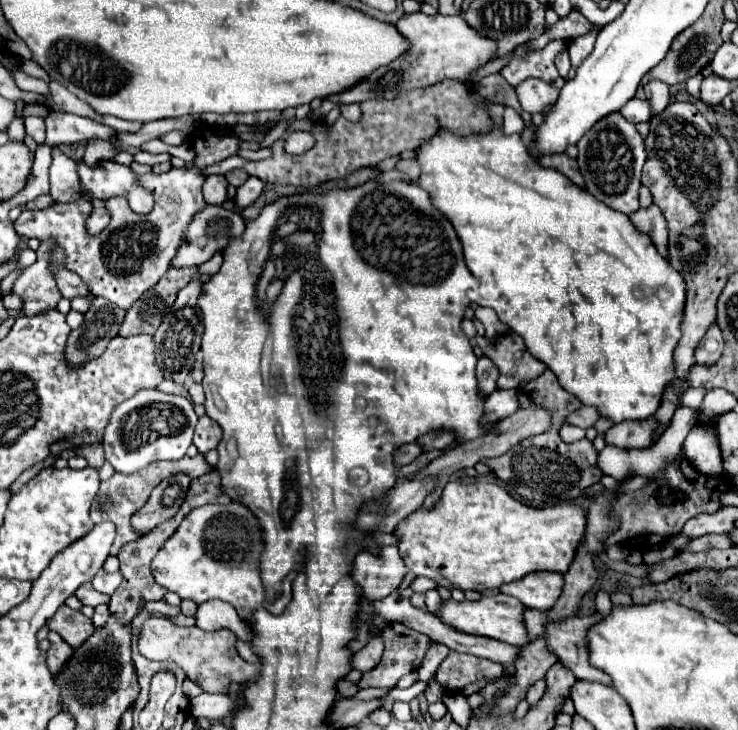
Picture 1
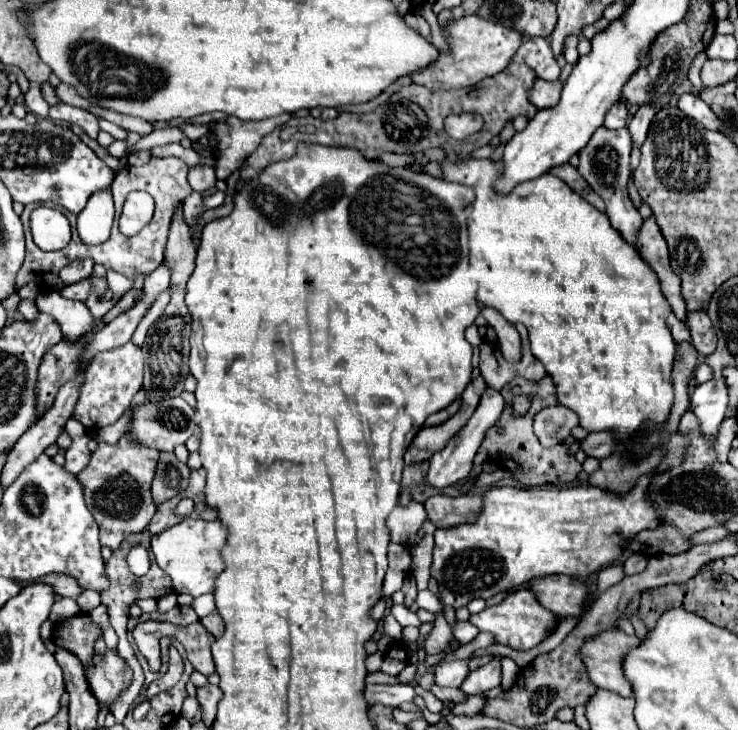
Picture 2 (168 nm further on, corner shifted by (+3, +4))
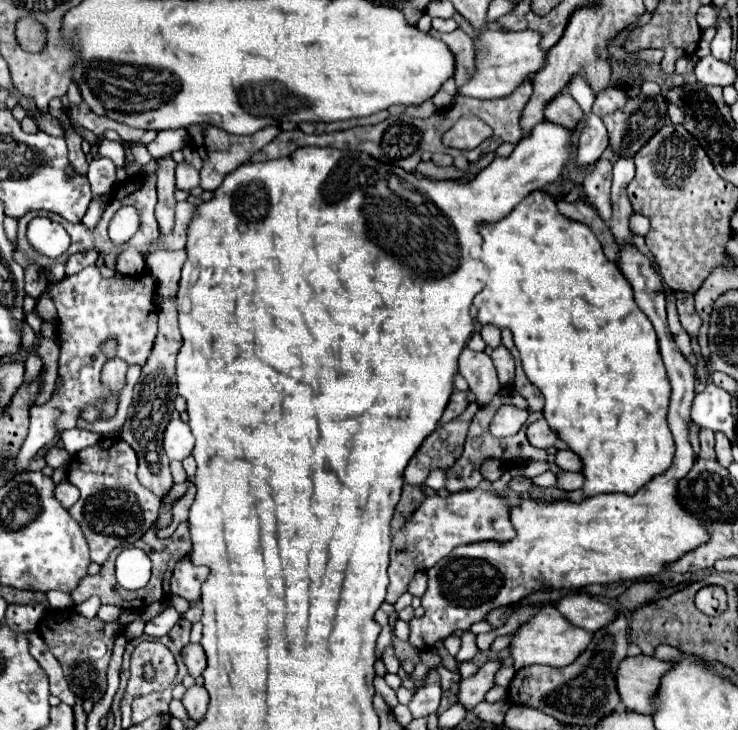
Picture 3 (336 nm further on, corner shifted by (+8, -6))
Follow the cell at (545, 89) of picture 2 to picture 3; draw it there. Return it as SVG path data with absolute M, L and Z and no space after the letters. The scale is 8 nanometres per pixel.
M560 92L546 104L544 118L548 122L556 122L556 124L570 124L574 120L574 128L576 128L578 122L584 118L584 112L580 110L580 106L576 104L576 100L570 94Z

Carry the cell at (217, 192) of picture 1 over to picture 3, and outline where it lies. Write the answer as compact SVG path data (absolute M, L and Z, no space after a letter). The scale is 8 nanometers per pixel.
M180 162L176 166L176 186L180 190L186 190L186 192L190 192L192 188L200 186L200 174L198 174L198 170L194 170L186 162Z

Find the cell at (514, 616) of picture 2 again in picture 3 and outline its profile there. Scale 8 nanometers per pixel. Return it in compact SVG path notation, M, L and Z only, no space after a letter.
M546 604L540 606L538 612L526 620L524 624L520 624L514 632L512 632L512 642L510 642L510 656L514 660L514 668L520 670L524 666L530 664L550 664L550 666L566 666L572 660L576 660L576 656L580 652L584 652L584 646L588 646L588 640L592 638L590 632L572 626L568 620L562 618L562 614Z

